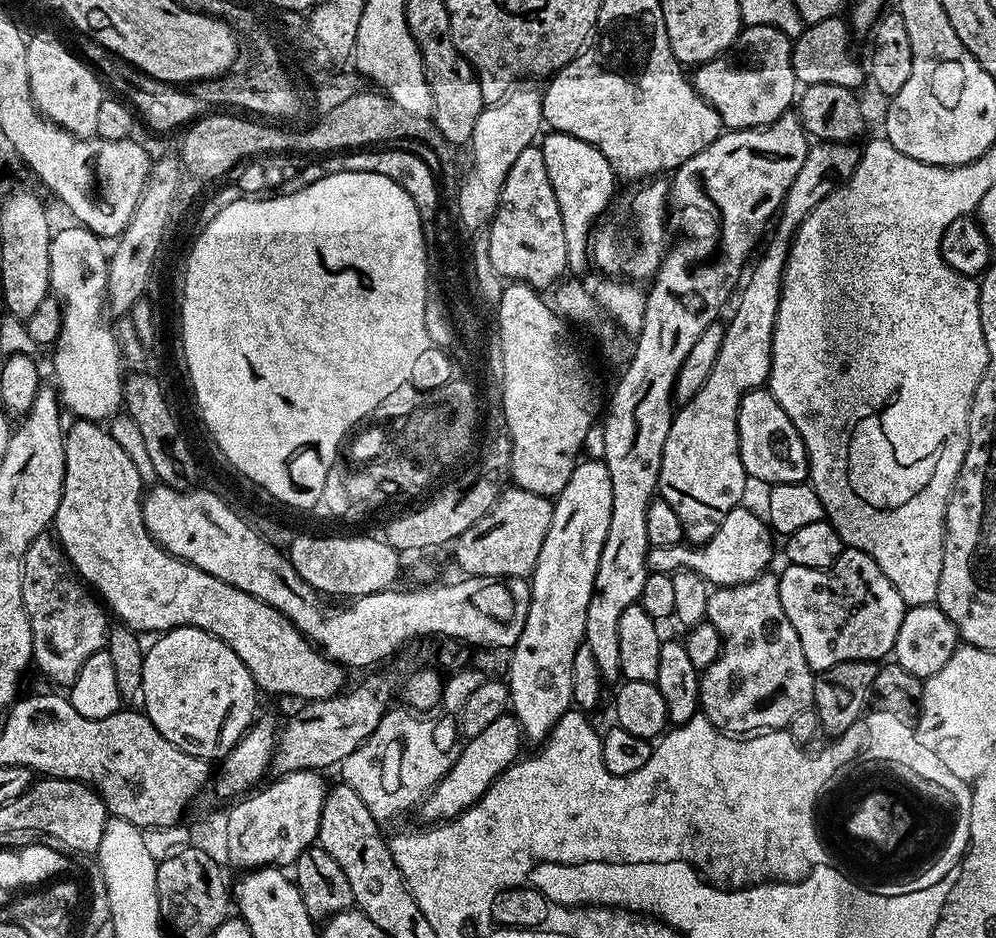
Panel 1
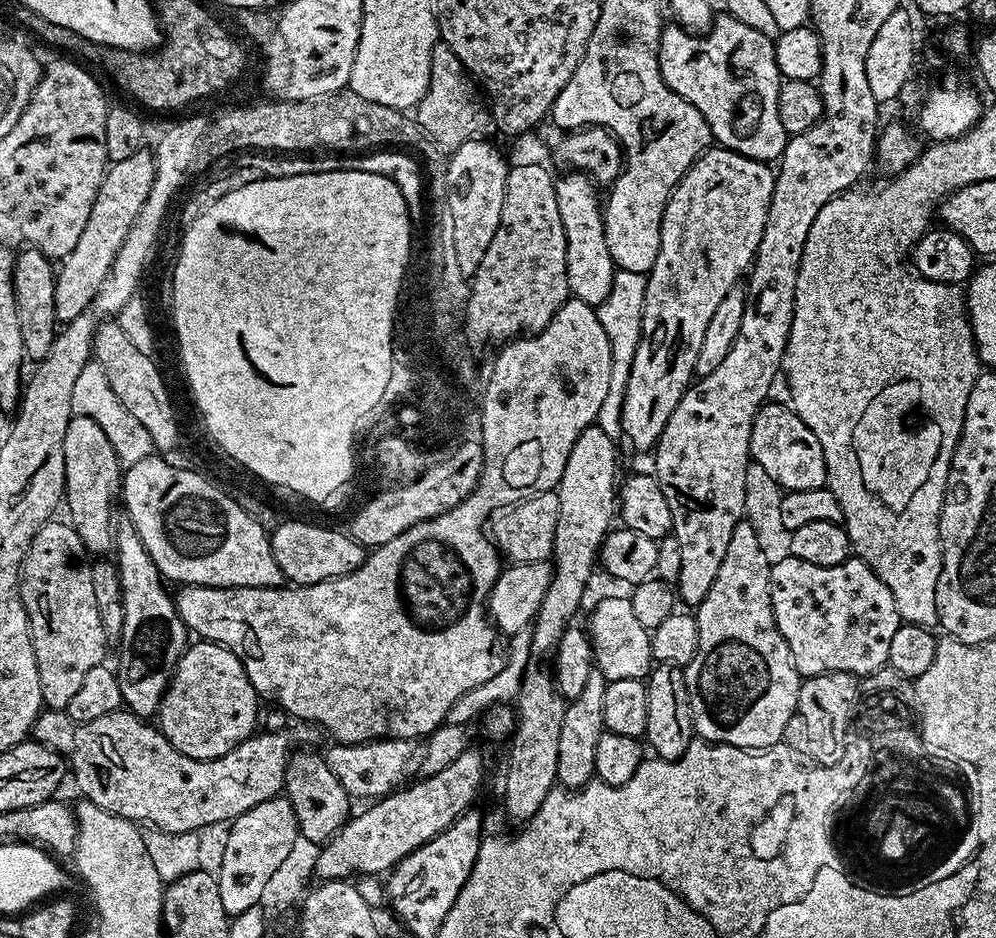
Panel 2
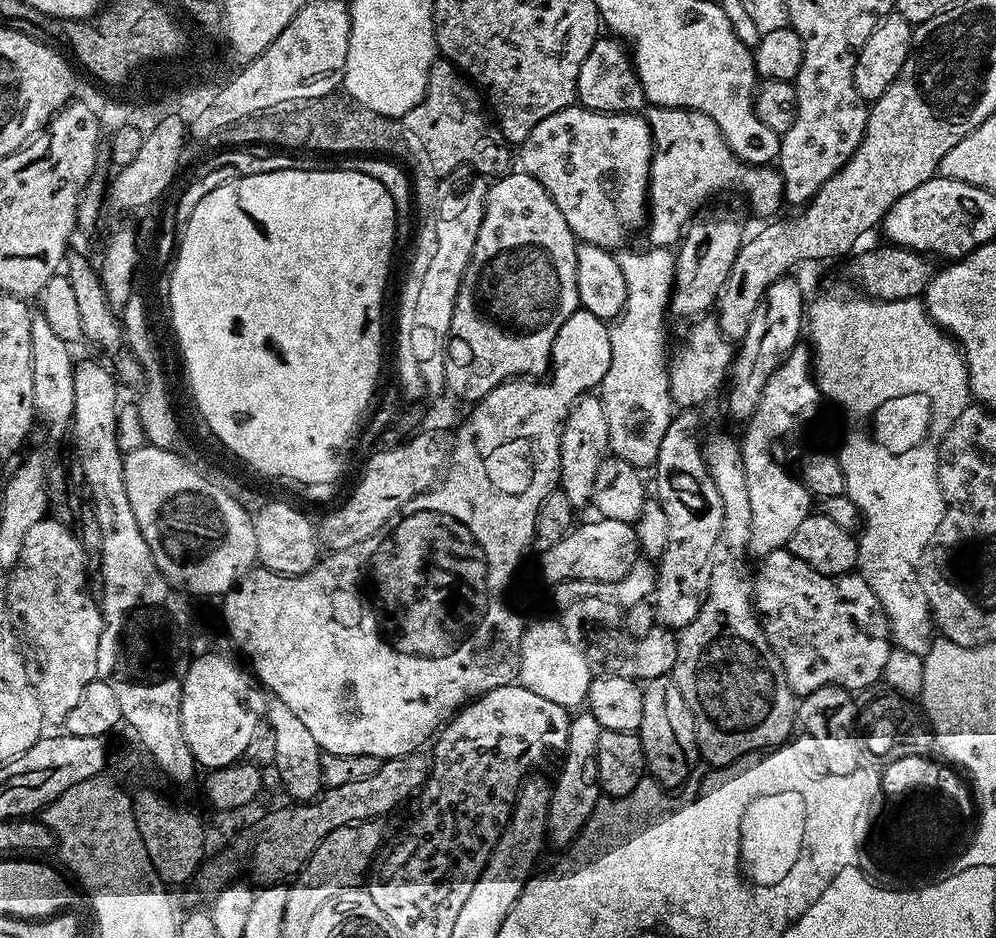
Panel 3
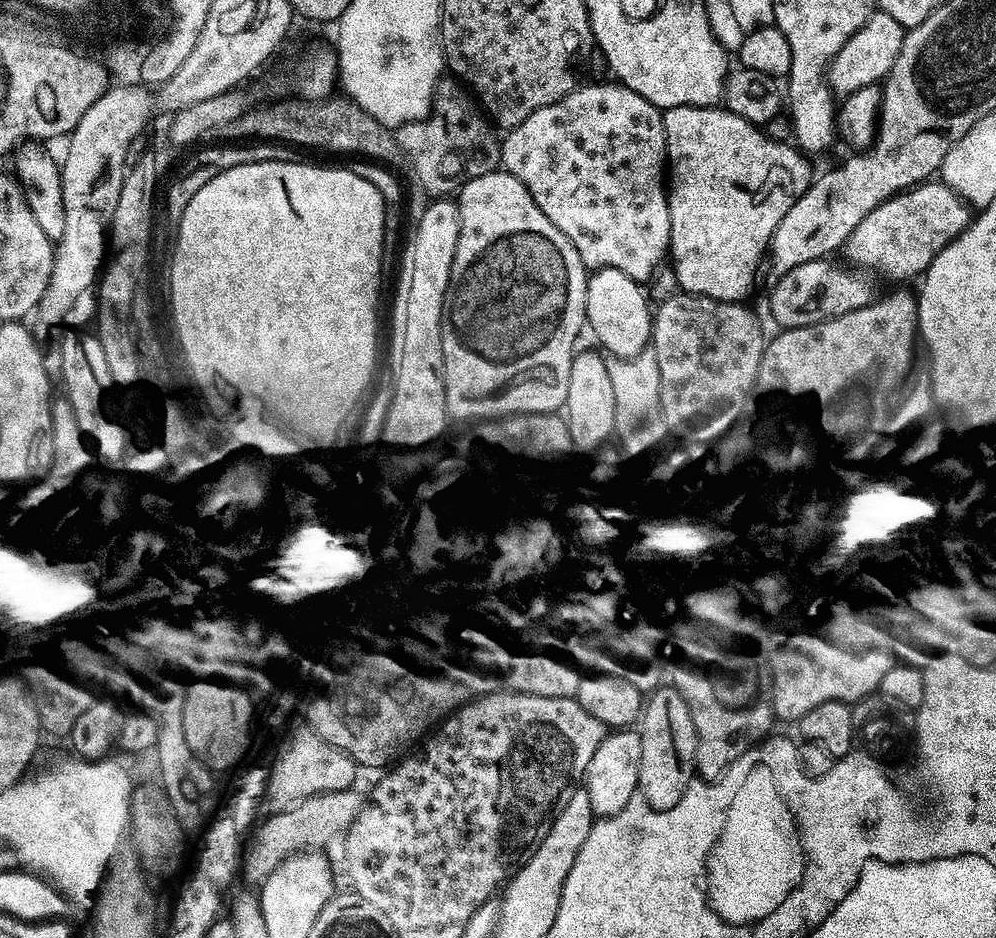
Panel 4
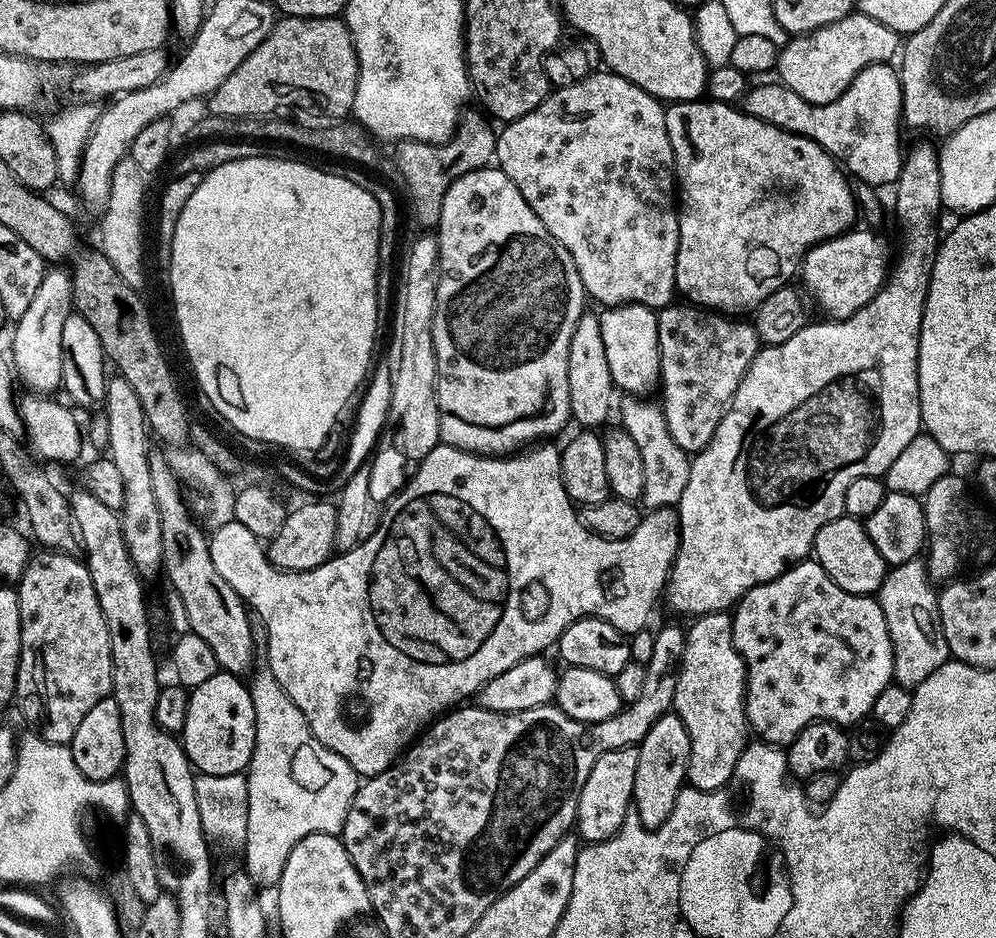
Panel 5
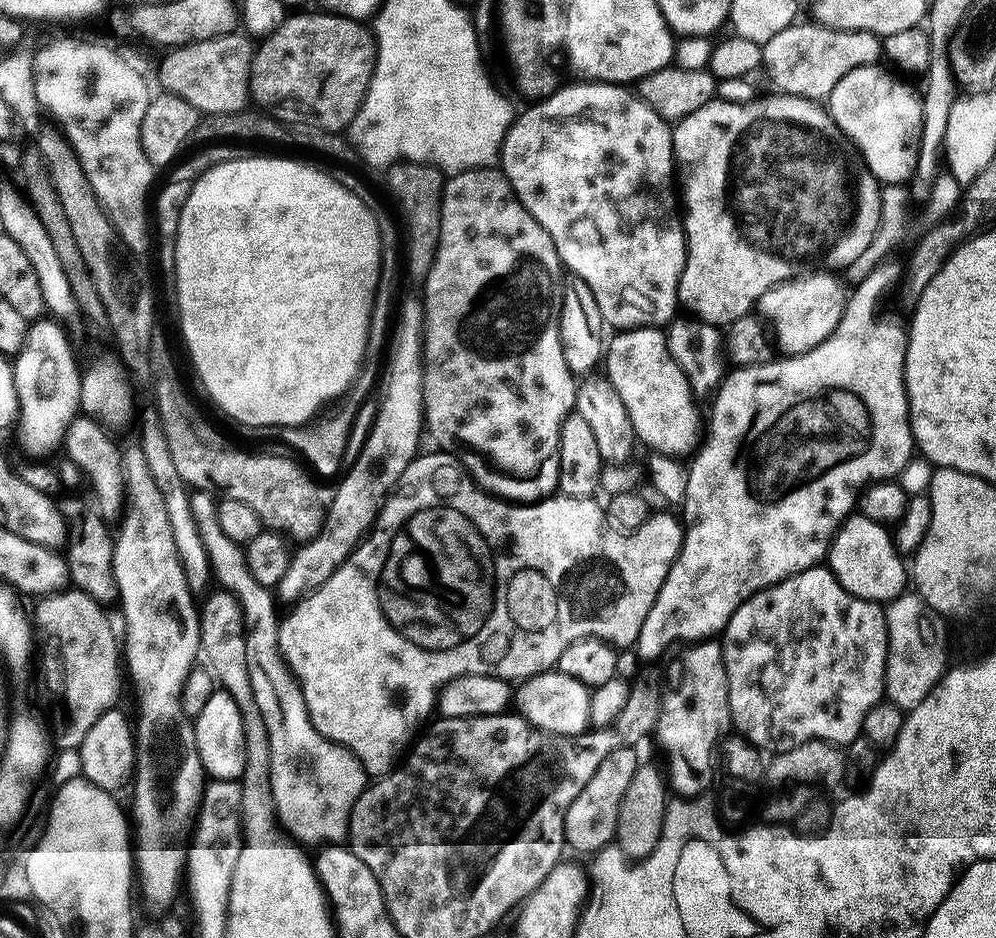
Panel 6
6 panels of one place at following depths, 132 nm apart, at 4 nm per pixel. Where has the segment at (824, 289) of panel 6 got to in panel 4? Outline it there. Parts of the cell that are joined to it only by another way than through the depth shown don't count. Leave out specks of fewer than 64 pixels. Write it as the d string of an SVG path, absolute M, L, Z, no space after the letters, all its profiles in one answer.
M925 182L891 196L870 210L870 214L854 226L844 244L842 256L849 265L863 268L877 277L885 276L888 280L920 278L930 262L934 262L939 252L954 242L958 234L965 232L973 219L969 201L953 188L943 182Z

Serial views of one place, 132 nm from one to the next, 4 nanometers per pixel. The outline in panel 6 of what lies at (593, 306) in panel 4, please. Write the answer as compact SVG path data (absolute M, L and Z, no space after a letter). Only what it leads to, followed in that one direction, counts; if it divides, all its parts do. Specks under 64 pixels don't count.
M654 327L629 328L617 331L613 336L616 337L613 340L611 337L606 344L606 379L614 386L614 390L618 390L618 398L622 398L626 414L630 414L630 422L636 431L637 441L641 445L649 444L652 452L661 452L664 456L687 457L701 439L702 426L701 423L700 426L698 424L700 414L696 410L697 403L686 382L686 374L682 374L678 362L674 362L668 349L667 335L659 327Z

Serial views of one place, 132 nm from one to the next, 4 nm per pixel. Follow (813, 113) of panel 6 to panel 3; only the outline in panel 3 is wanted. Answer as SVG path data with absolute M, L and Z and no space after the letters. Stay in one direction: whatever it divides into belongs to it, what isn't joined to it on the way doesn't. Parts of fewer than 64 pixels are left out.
M648 108L646 119L652 131L652 165L648 179L650 211L646 217L649 245L658 248L679 245L685 228L700 207L719 192L741 192L764 218L777 215L785 203L784 180L772 166L759 169L760 176L748 176L749 165L730 150L718 126L704 112L692 108Z

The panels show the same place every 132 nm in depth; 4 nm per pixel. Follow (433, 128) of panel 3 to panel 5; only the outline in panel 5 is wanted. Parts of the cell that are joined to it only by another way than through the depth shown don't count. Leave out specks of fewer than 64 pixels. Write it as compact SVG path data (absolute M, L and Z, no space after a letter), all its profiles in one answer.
M465 110L460 114L460 122L456 133L446 142L431 144L421 140L402 140L395 145L396 168L412 195L412 208L416 211L416 220L421 229L432 230L439 225L442 202L446 198L446 190L462 174L470 174L479 168L489 167L496 154L497 129L490 123L483 111Z

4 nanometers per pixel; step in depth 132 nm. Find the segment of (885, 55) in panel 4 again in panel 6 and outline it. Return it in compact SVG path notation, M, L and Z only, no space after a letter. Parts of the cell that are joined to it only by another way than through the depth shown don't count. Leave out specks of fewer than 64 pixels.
M815 22L791 24L782 34L774 34L763 44L763 71L768 71L773 89L785 96L801 96L807 100L823 101L855 67L879 65L882 60L882 40L866 30L825 28Z

